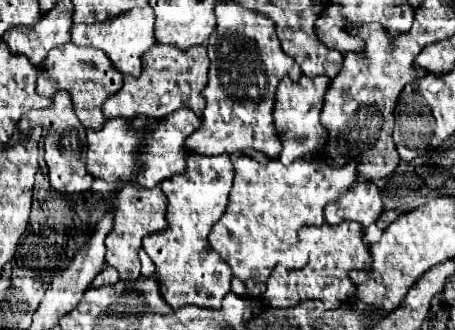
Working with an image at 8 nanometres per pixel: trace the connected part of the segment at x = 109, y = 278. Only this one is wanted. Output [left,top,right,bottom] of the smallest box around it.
[90,267,118,287]

